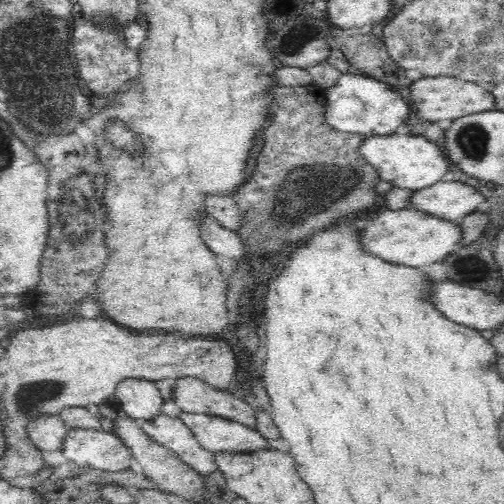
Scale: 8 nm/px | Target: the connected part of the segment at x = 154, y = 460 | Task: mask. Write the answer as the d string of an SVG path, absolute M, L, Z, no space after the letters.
M124 418L118 422L114 422L116 431L115 436L119 441L130 450L132 460L137 460L142 466L146 477L154 481L163 492L170 492L179 495L185 500L192 501L196 498L202 498L204 494L204 486L206 479L204 476L194 472L194 469L186 465L180 457L173 451L170 452L164 446L156 443L141 426L137 425L137 421L132 418Z

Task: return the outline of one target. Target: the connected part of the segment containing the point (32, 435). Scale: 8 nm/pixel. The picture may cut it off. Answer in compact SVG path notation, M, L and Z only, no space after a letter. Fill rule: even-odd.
M40 414L26 422L29 440L44 453L61 452L67 431L59 414Z

